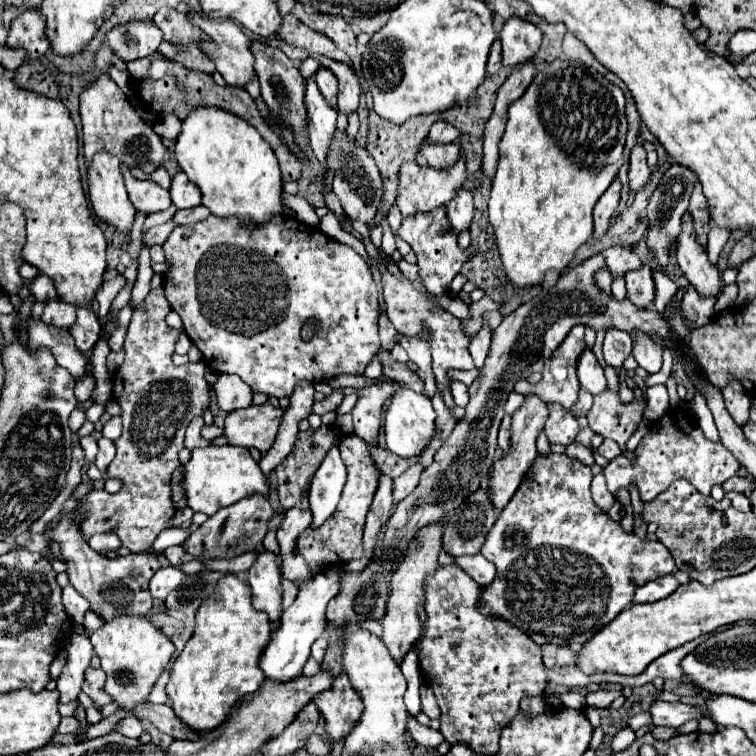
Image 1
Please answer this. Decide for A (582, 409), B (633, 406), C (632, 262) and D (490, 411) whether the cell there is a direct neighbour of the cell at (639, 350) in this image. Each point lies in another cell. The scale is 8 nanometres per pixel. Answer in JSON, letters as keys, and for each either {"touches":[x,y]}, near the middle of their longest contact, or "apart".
{"A":"apart","B":"apart","C":"apart","D":{"touches":[648,334]}}

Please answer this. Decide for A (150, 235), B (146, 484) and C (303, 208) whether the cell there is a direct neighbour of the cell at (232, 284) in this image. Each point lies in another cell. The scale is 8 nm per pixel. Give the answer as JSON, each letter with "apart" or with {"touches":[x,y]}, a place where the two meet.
{"A":{"touches":[168,235]},"B":{"touches":[166,298]},"C":{"touches":[304,222]}}

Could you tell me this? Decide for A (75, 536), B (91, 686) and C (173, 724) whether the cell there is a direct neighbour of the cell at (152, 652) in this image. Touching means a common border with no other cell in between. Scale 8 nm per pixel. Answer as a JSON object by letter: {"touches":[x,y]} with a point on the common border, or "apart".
{"A":{"touches":[125,614]},"B":{"touches":[105,682]},"C":{"touches":[138,704]}}

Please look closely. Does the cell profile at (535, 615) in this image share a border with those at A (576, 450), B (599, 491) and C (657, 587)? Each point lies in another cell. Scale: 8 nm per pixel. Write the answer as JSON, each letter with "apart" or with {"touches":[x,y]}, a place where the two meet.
{"A":{"touches":[577,459]},"B":{"touches":[592,498]},"C":{"touches":[647,582]}}

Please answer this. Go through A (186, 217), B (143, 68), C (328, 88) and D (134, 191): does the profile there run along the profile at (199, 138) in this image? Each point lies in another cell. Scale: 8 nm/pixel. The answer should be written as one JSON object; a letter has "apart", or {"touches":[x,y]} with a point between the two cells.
{"A":{"touches":[197,206]},"B":{"touches":[248,124]},"C":"apart","D":{"touches":[170,195]}}

